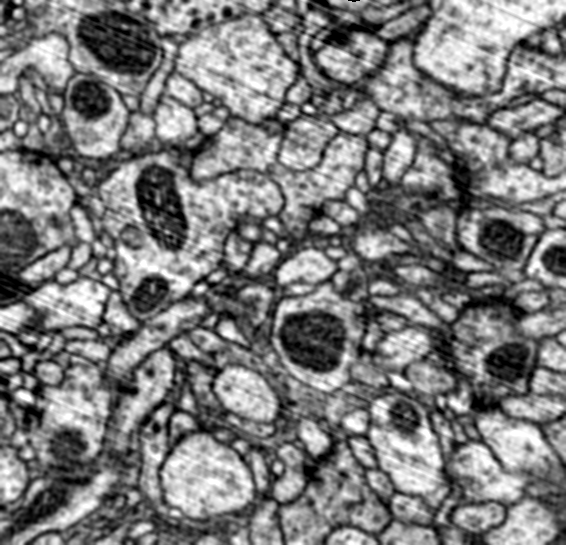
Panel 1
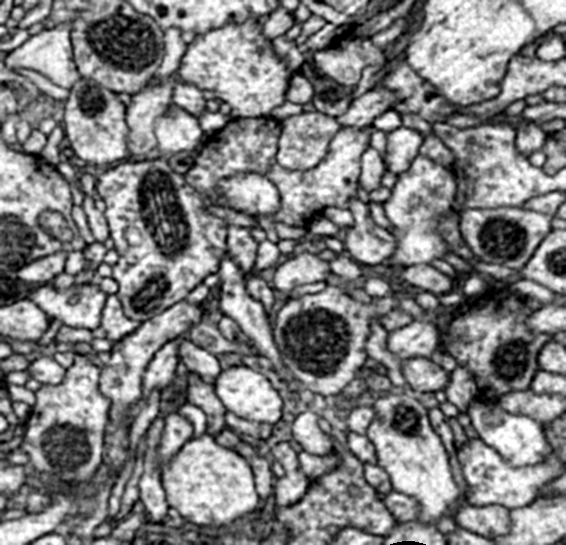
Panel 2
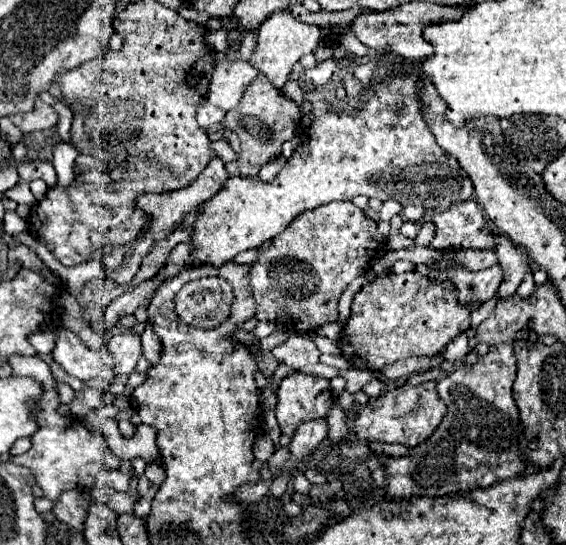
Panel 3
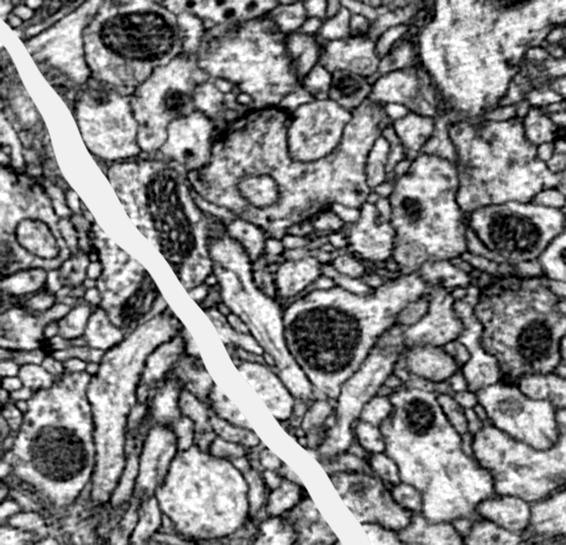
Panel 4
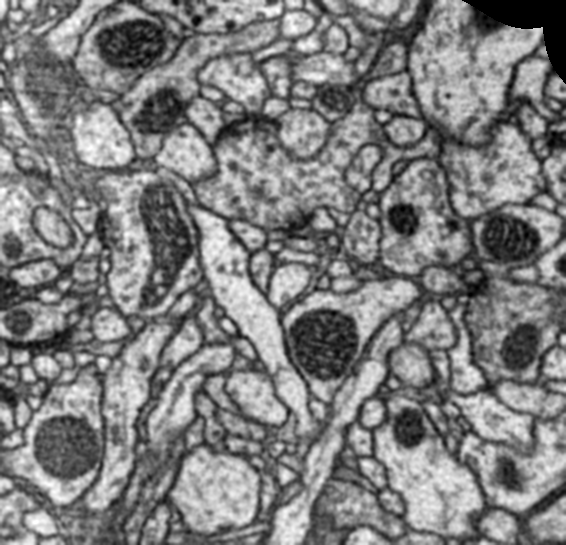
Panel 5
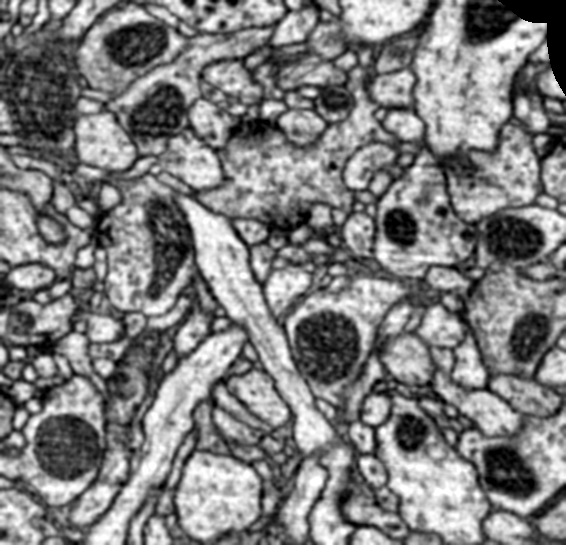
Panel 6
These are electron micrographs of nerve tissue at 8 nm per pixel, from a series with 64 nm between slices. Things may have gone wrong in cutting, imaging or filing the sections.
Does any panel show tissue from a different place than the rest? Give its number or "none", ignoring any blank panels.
3

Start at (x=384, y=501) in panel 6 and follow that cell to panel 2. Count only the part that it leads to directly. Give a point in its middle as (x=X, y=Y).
(x=404, y=508)

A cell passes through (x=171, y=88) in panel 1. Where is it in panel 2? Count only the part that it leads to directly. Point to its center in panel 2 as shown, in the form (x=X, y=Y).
(x=186, y=96)

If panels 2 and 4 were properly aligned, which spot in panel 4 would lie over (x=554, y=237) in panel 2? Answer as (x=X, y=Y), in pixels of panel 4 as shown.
(x=562, y=232)

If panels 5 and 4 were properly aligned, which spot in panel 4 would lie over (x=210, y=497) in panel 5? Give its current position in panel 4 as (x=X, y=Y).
(x=200, y=504)

